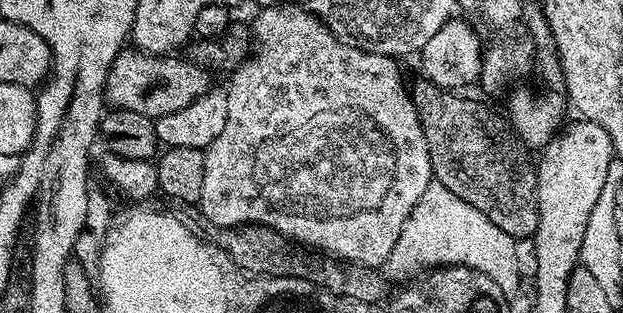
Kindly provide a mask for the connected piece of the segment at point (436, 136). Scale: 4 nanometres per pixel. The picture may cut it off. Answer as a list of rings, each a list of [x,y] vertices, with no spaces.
[[[423,78],[411,81],[410,91],[426,134],[426,150],[430,150],[435,183],[458,194],[462,202],[470,202],[474,210],[482,210],[498,230],[516,237],[517,241],[524,242],[535,236],[538,226],[536,174],[533,165],[524,161],[524,152],[519,147],[499,144],[480,125],[484,116],[479,106],[459,91],[439,88]]]

